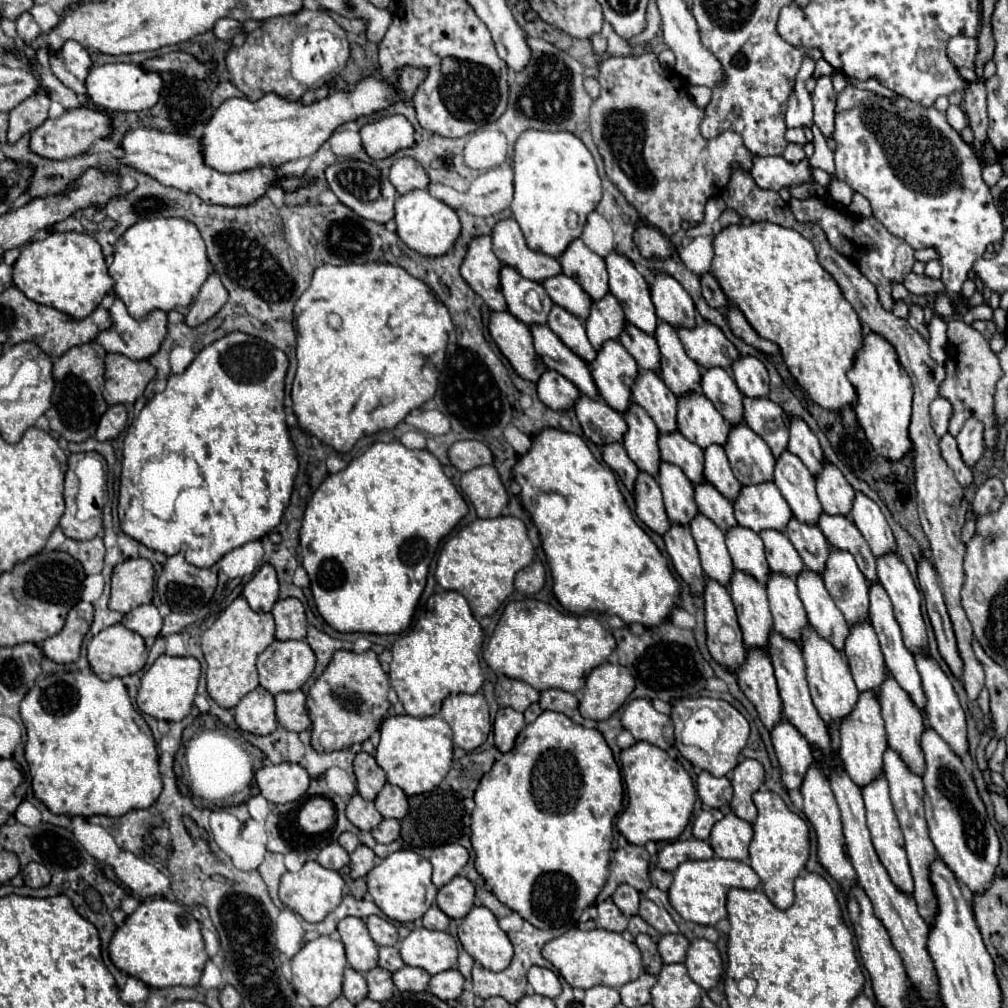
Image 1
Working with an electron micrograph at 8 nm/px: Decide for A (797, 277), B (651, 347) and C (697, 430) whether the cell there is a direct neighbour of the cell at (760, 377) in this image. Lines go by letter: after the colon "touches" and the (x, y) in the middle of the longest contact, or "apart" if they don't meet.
A: apart
B: apart
C: apart

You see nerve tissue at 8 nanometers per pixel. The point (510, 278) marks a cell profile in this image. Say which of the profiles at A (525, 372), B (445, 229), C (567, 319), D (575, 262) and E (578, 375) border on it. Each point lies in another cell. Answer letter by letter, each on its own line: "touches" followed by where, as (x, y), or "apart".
A: touches (518, 319)
B: apart
C: touches (548, 314)
D: apart
E: touches (538, 324)

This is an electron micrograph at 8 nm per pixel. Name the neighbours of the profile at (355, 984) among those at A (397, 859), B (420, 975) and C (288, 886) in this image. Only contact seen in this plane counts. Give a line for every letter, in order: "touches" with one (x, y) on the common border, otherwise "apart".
A: apart
B: apart
C: apart

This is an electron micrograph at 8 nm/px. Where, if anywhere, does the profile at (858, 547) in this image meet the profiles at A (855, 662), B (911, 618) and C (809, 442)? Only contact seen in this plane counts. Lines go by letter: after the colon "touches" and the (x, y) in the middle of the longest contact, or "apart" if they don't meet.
A: apart
B: touches (876, 572)
C: apart

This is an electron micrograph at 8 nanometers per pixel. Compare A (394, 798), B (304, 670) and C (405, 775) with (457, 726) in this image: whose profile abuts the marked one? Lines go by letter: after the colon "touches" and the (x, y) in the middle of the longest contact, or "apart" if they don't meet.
A: apart
B: apart
C: touches (450, 728)

